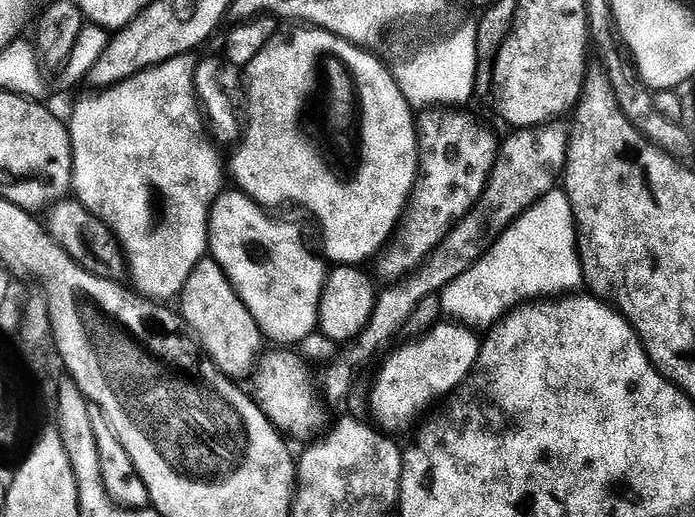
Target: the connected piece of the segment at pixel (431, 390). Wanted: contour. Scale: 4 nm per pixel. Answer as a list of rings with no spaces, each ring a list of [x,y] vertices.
[[[454,322],[444,323],[448,324],[437,323],[420,337],[410,340],[410,343],[398,349],[381,368],[370,394],[370,410],[375,418],[375,425],[385,433],[396,434],[392,432],[400,432],[413,423],[414,426],[419,421],[418,416],[423,417],[430,410],[430,406],[454,393],[470,373],[475,371],[482,347],[481,339],[476,336],[478,334],[469,327]]]

